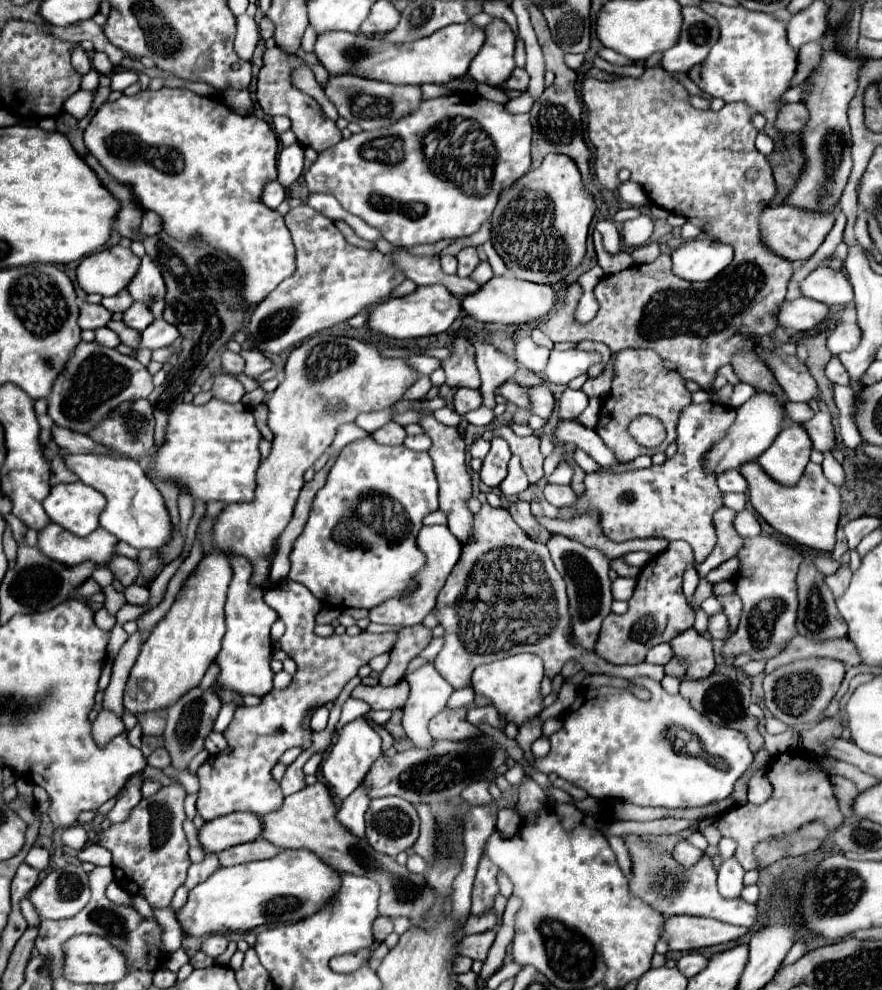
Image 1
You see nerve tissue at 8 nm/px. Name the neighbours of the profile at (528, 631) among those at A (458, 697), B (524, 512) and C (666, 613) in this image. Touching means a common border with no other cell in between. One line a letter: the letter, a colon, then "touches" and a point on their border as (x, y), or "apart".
A: touches (463, 686)
B: touches (523, 530)
C: touches (614, 663)

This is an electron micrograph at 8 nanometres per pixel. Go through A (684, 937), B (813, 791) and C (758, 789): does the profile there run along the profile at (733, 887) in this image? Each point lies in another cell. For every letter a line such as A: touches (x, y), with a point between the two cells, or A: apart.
A: apart
B: touches (739, 863)
C: apart

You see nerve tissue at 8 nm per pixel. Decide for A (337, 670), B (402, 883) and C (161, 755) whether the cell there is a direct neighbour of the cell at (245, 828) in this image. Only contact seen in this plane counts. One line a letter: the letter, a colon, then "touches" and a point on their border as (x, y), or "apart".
A: touches (231, 813)
B: touches (262, 825)
C: apart

